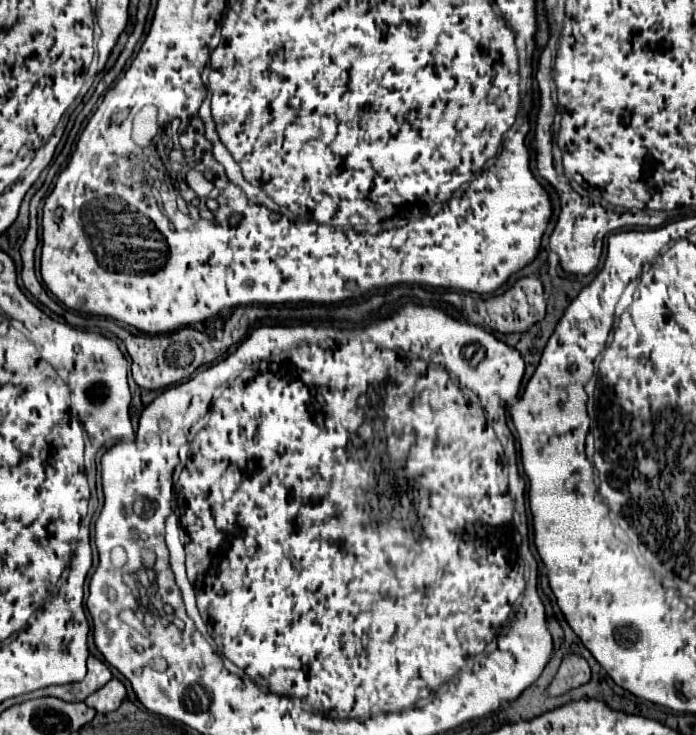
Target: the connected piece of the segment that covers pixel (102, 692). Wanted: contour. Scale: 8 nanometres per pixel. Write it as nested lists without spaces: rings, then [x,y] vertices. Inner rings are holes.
[[[112,678],[106,686],[102,686],[98,692],[90,694],[84,702],[88,706],[92,706],[96,712],[114,712],[120,706],[120,702],[124,700],[124,696],[126,696],[124,684],[116,678]]]

